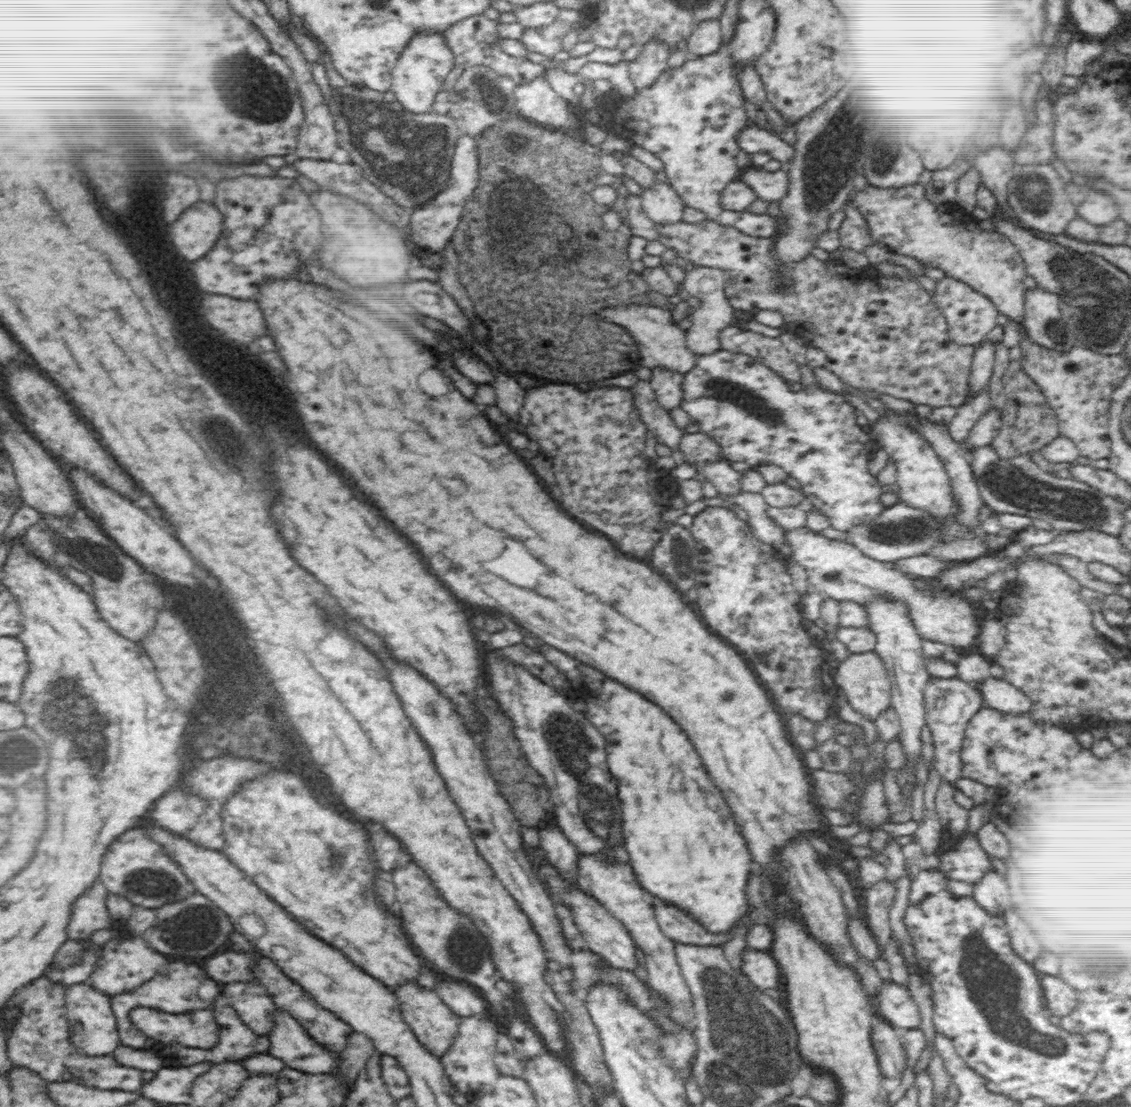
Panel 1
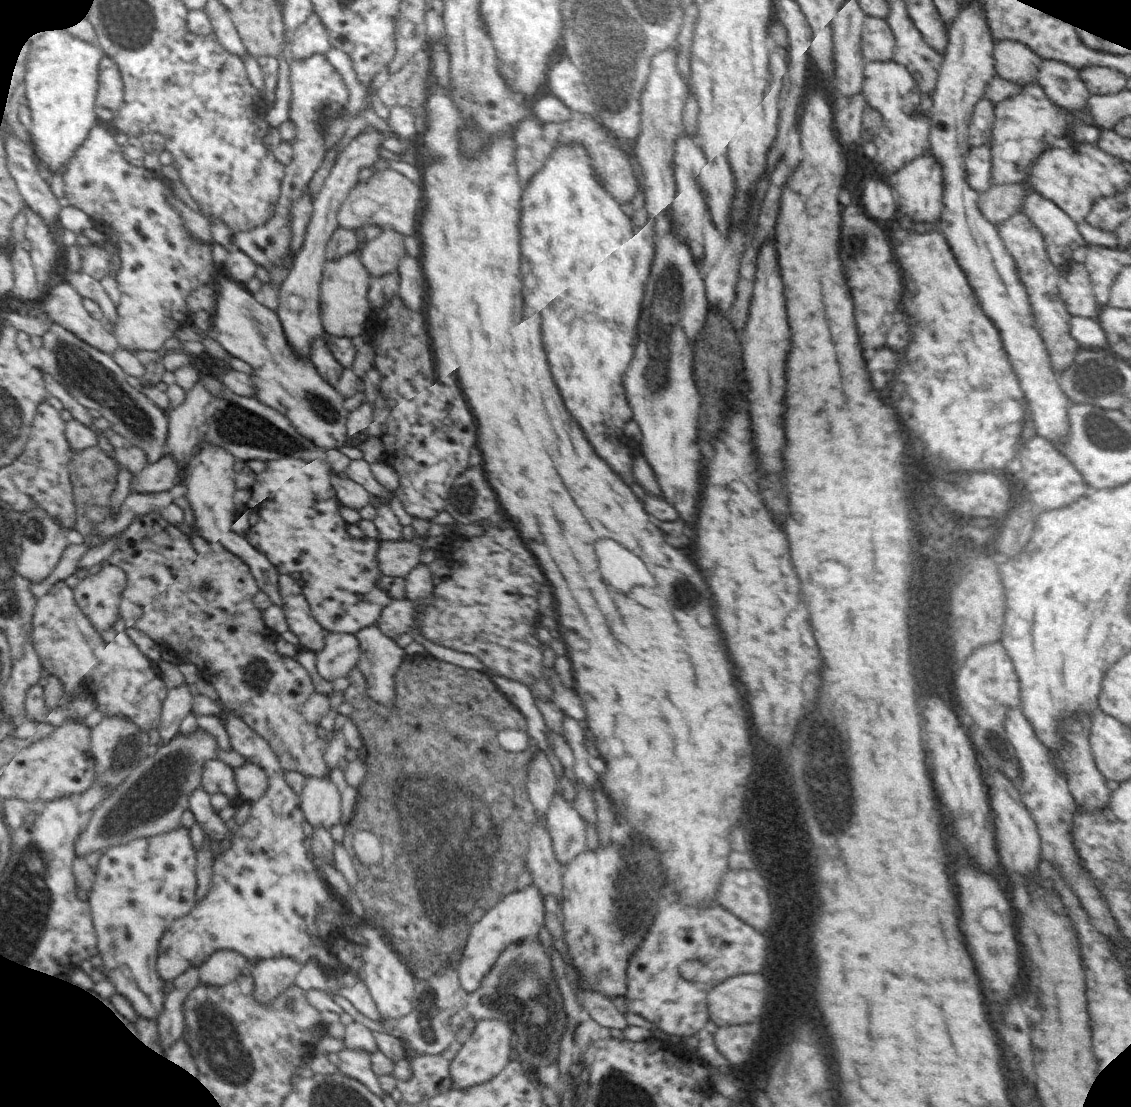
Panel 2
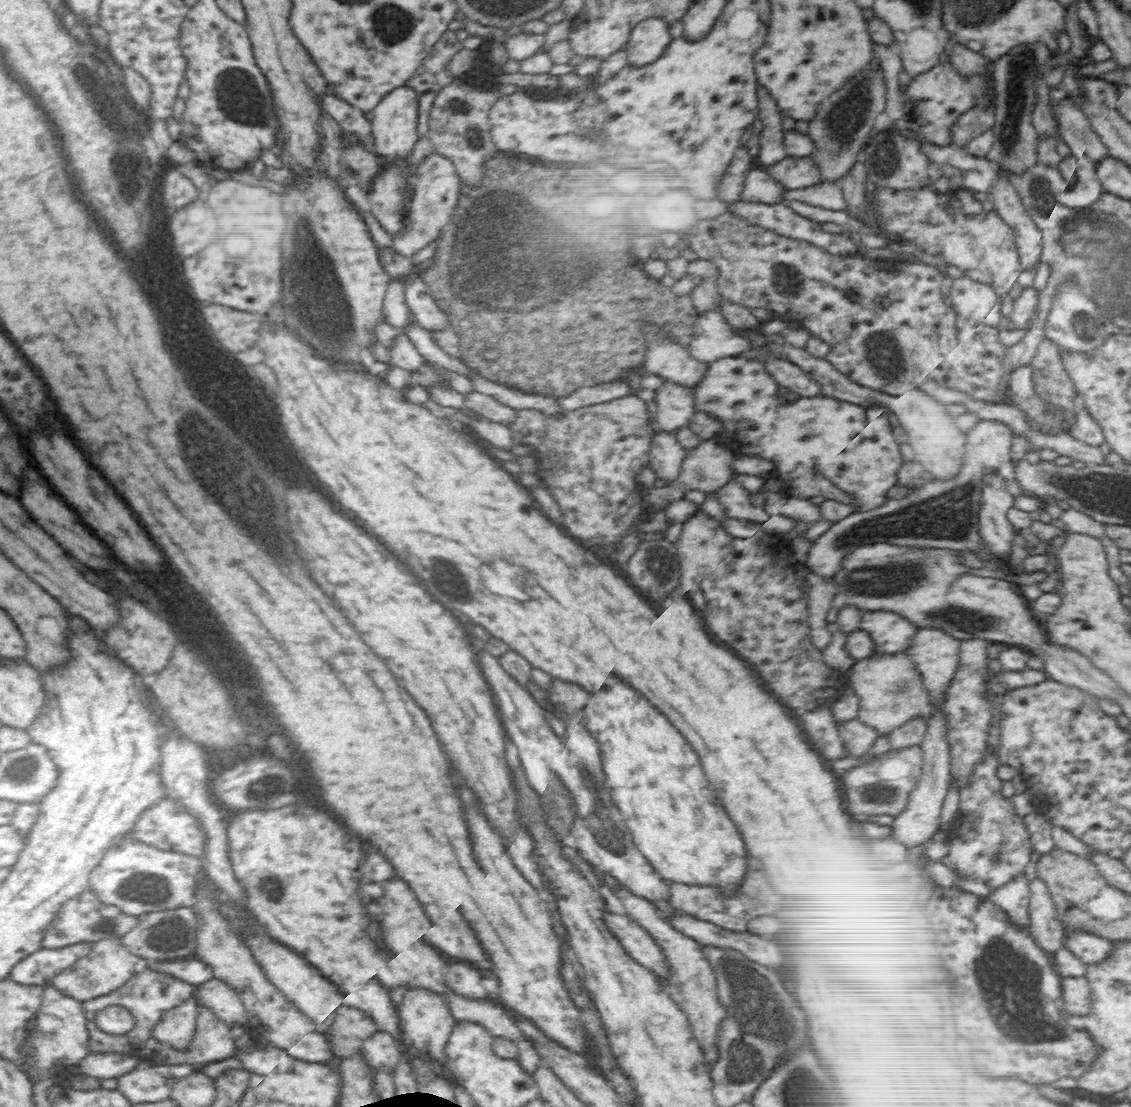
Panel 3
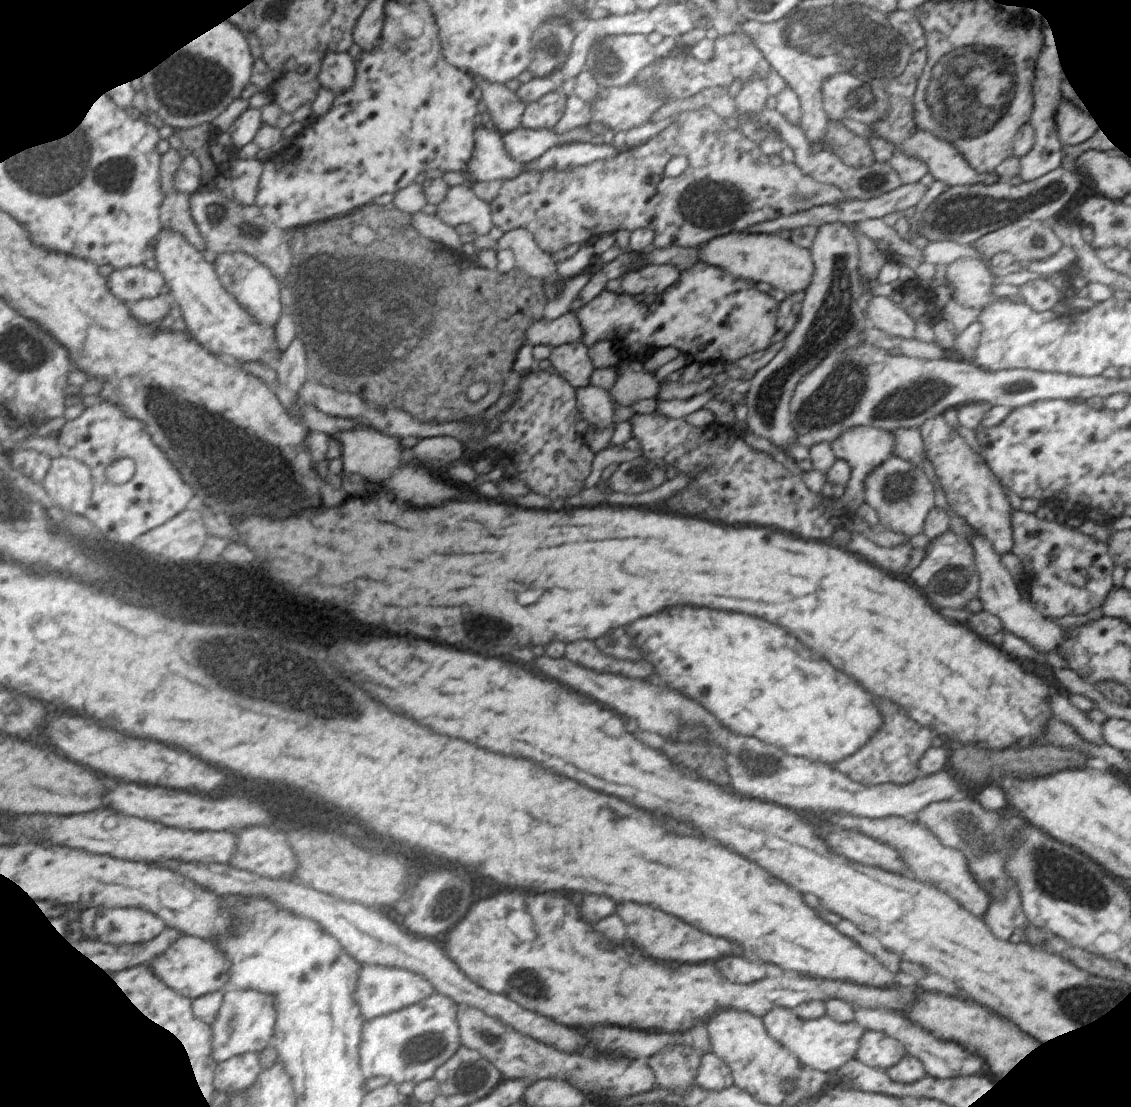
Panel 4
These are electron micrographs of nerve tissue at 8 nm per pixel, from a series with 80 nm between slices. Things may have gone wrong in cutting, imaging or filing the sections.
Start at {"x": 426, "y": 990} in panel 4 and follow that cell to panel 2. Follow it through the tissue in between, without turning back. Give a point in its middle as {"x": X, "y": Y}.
{"x": 1053, "y": 481}

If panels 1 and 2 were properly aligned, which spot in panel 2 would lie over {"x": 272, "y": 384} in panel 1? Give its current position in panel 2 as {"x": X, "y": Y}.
{"x": 758, "y": 825}

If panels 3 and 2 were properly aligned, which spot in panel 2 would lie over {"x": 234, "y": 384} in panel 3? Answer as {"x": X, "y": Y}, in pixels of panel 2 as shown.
{"x": 768, "y": 839}

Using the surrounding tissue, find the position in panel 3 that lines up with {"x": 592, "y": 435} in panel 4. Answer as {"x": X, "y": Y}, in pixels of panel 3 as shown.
{"x": 645, "y": 490}

